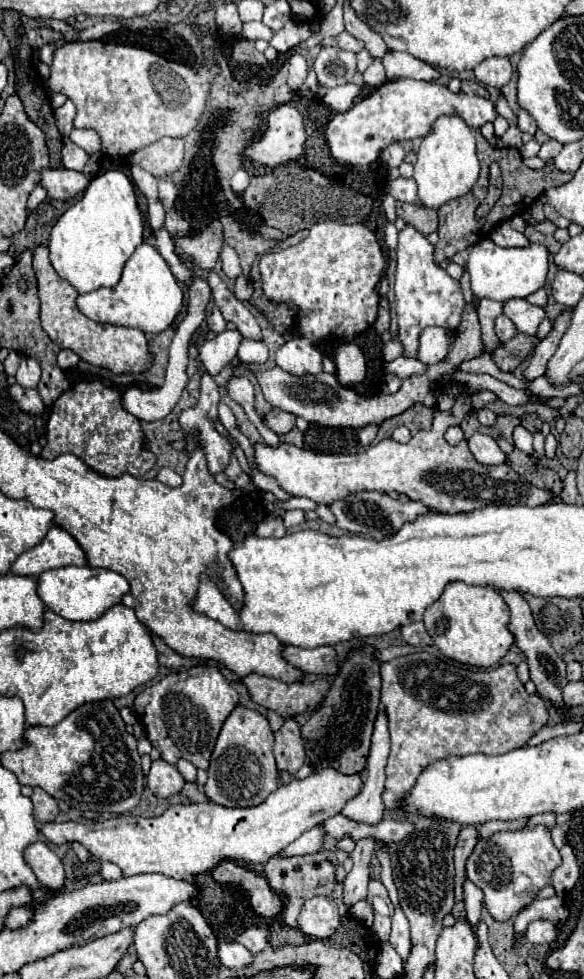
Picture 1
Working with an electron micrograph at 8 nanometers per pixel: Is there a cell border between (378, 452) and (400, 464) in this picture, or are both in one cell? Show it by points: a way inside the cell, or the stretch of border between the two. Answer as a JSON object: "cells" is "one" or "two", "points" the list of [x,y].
{"cells":"one","points":[[395,464]]}

